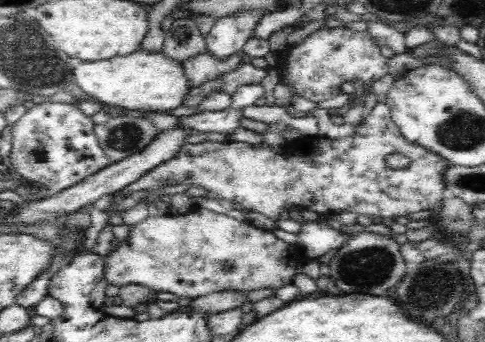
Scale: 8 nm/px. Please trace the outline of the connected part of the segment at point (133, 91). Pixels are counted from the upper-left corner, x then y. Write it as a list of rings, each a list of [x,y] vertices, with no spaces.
[[[139,50],[95,62],[75,62],[73,79],[89,97],[119,108],[122,112],[169,112],[183,107],[194,84],[185,73],[185,65],[162,52]]]

